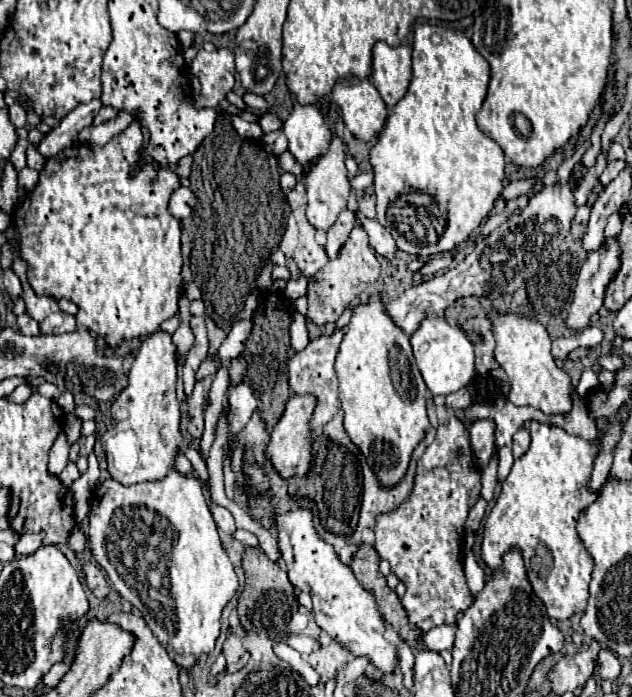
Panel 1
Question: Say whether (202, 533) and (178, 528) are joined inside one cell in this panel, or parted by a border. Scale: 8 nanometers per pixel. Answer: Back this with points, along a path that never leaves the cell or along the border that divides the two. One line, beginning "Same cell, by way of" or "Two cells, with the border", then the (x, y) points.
Same cell, by way of (203, 534)

